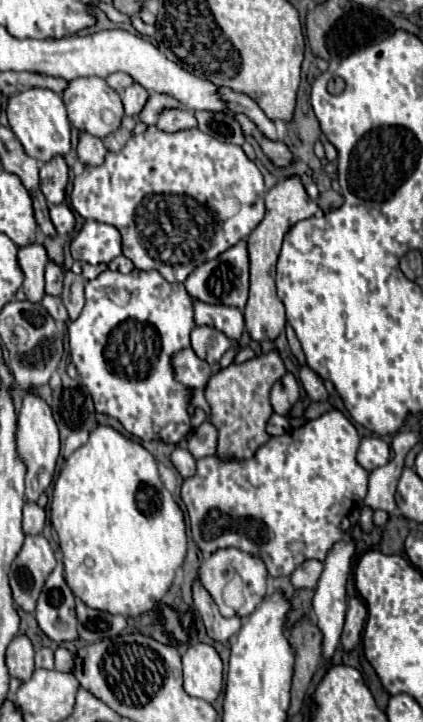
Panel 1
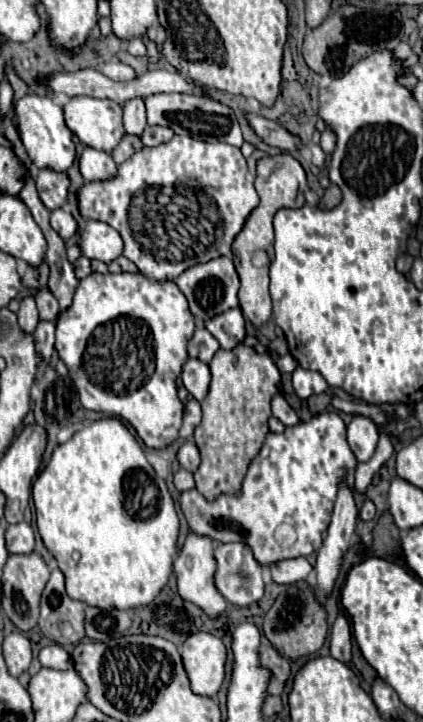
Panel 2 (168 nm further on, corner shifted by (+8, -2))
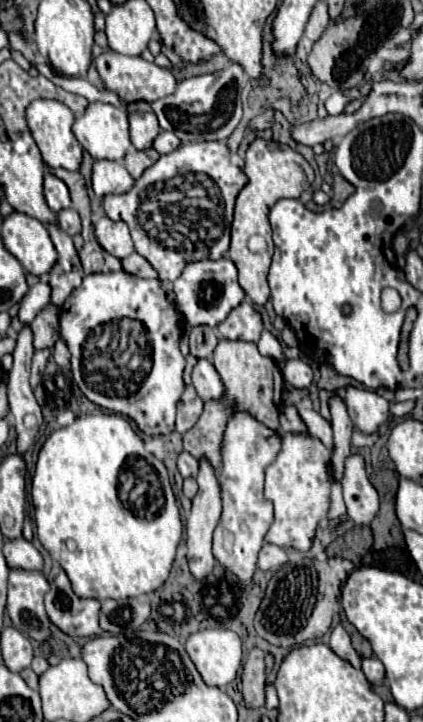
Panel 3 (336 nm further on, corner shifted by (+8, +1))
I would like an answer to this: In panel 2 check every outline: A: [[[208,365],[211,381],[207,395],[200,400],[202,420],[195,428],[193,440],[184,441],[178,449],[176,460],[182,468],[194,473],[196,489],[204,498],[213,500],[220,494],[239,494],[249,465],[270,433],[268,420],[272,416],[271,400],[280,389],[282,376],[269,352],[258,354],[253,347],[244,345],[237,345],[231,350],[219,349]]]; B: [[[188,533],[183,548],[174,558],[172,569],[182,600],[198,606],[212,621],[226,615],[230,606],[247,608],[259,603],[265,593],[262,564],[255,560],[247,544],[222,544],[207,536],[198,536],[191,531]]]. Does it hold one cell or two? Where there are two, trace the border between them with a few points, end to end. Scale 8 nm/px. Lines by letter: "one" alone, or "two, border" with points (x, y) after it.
A: two, border (193, 439), (199, 452), (199, 464), (194, 472)
B: two, border (218, 543), (213, 550), (215, 561), (213, 583), (216, 590), (229, 606)

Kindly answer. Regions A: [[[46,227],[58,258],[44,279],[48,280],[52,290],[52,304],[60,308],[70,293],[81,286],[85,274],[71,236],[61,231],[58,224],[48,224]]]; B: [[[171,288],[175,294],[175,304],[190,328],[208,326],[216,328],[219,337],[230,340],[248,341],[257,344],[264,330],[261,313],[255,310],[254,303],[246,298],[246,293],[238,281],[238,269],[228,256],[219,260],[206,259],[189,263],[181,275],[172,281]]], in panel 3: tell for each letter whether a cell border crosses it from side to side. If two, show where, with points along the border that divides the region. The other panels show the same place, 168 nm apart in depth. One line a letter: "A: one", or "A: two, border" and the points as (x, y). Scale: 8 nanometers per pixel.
A: one
B: two, border (246, 299), (230, 313), (217, 328)

